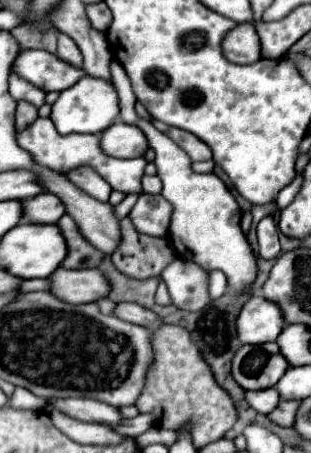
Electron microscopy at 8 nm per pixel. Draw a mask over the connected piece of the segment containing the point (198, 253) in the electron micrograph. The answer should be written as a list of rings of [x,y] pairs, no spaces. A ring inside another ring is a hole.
[[[111,61],[111,75],[113,75],[113,85],[119,95],[119,107],[121,107],[121,121],[129,125],[137,125],[149,145],[155,149],[155,165],[157,165],[157,175],[163,181],[163,191],[161,195],[173,205],[173,215],[171,215],[171,225],[169,225],[169,239],[175,249],[175,255],[181,259],[189,259],[197,263],[203,269],[221,269],[227,275],[229,291],[251,291],[255,279],[257,279],[257,257],[241,229],[241,209],[235,201],[235,197],[229,193],[225,183],[215,175],[199,175],[191,171],[191,159],[189,155],[177,147],[167,135],[161,135],[149,121],[141,119],[135,113],[135,95],[131,91],[129,77],[125,75],[125,69],[117,63]]]

